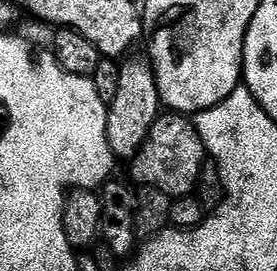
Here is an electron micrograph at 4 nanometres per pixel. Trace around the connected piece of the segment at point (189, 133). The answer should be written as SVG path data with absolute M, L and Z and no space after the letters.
M163 114L151 126L151 135L130 161L131 176L147 188L164 192L167 198L182 198L196 191L200 183L199 171L205 161L205 149L195 132L195 125L186 115Z

